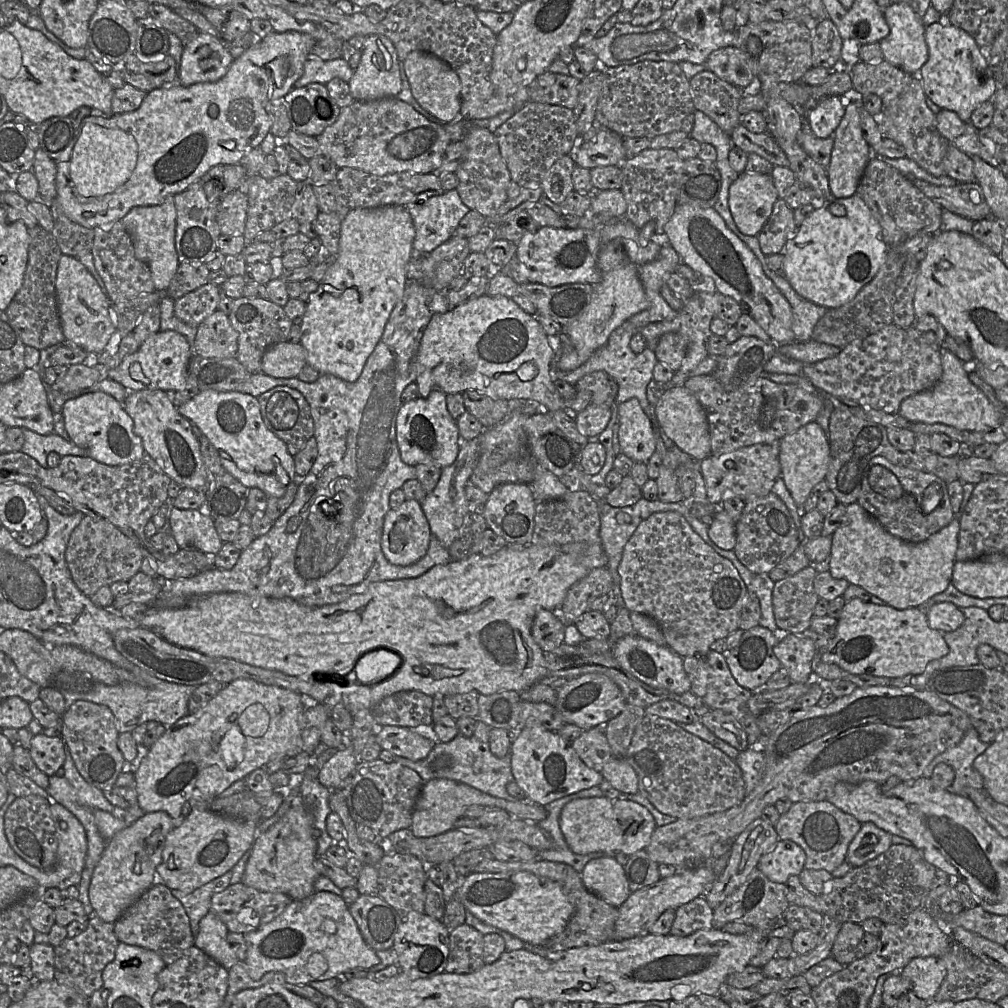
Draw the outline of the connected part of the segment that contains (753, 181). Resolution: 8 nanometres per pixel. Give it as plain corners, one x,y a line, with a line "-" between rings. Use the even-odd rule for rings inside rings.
739,174
729,188
729,208
741,233
757,236
768,221
779,198
770,174

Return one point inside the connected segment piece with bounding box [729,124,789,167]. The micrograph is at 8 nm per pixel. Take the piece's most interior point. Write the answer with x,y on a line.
763,144

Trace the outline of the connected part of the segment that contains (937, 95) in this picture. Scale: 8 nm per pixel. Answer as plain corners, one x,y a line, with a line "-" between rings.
934,22
925,27
928,60
918,73
924,93
942,110
955,112
964,122
969,122
973,110
990,101
996,92
995,79
985,76
987,59
982,48
963,29
948,23

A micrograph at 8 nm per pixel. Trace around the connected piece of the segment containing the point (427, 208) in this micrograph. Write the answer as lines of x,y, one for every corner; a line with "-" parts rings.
457,189
427,199
418,199
405,207
415,227
415,255
429,254
449,240
460,220
470,211
462,202

